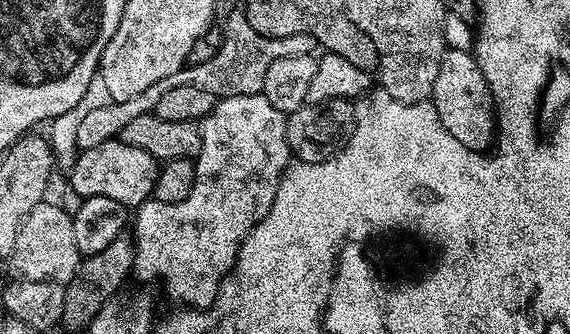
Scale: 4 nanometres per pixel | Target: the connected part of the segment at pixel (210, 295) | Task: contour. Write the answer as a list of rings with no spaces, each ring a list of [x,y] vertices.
[[[262,93],[259,95],[226,95],[217,98],[216,108],[207,115],[200,127],[202,149],[194,160],[196,164],[196,180],[194,181],[194,189],[190,193],[190,197],[186,197],[186,201],[178,201],[177,203],[163,203],[151,198],[135,208],[134,227],[136,223],[136,235],[134,234],[134,242],[136,245],[136,256],[132,265],[135,278],[140,278],[144,283],[152,283],[155,279],[161,279],[164,282],[165,289],[168,290],[169,297],[177,299],[180,305],[187,305],[192,309],[207,309],[211,307],[216,299],[216,295],[220,292],[220,284],[228,278],[230,272],[236,266],[236,259],[238,253],[243,248],[244,238],[254,229],[254,225],[258,225],[258,221],[262,221],[266,217],[266,213],[270,213],[270,205],[274,205],[274,193],[278,193],[278,185],[282,181],[284,170],[290,162],[288,138],[286,137],[287,124],[285,112],[274,109],[274,105],[270,105],[270,101]]]

